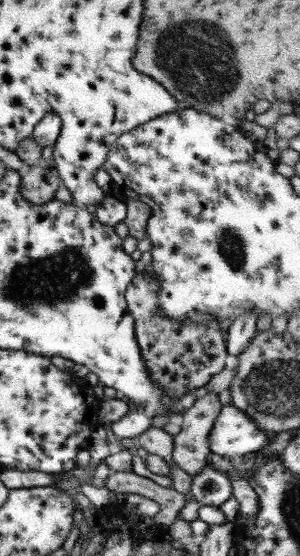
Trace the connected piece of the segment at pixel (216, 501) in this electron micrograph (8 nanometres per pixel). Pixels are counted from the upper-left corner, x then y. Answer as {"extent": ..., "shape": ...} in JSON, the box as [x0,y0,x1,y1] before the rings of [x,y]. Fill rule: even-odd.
{"extent":[190,463,232,507],"shape":[[[207,463],[193,476],[190,495],[193,495],[200,505],[222,507],[232,493],[231,477],[212,464]]]}

